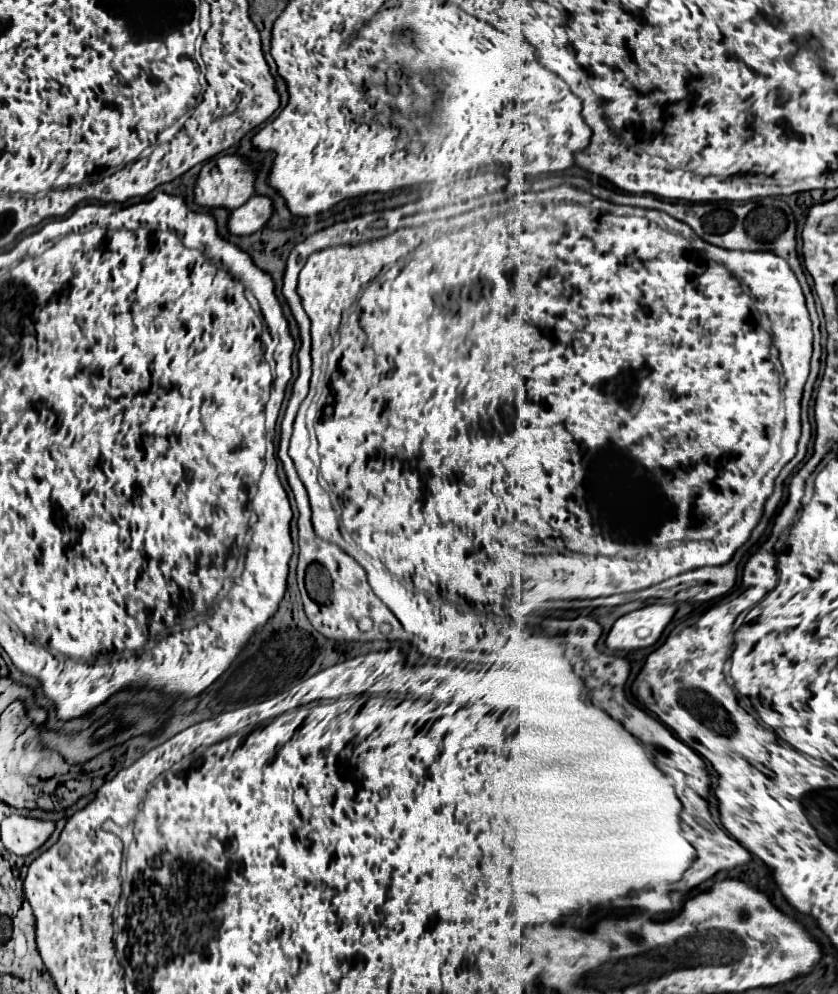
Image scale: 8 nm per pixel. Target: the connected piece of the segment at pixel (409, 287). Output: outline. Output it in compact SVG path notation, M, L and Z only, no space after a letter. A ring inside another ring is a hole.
M557 186L557 188L551 188L551 190L545 190L545 192L539 192L539 194L529 194L529 192L527 192L527 194L521 194L521 196L515 196L515 198L509 198L509 200L505 200L505 202L499 202L499 204L491 204L491 206L483 206L483 208L477 208L477 210L473 210L473 212L467 212L467 214L463 214L463 216L457 216L457 218L451 218L451 220L445 220L445 222L429 222L429 224L425 224L425 226L421 226L421 228L401 228L401 230L397 230L397 232L395 232L395 234L389 234L389 236L385 236L385 238L379 238L379 240L375 240L375 242L367 242L367 244L361 244L361 246L333 246L333 248L325 248L325 250L321 250L321 252L315 252L315 254L311 254L311 256L309 256L309 260L307 260L307 264L305 264L305 266L303 266L303 270L301 270L301 274L299 274L299 284L297 284L297 294L299 294L299 298L301 298L301 302L303 302L303 310L305 310L305 312L307 312L307 316L309 316L309 320L311 320L311 332L313 332L313 334L311 334L311 346L313 346L313 348L311 348L311 350L313 350L313 352L311 352L311 358L313 358L313 376L311 376L311 390L309 390L309 396L307 396L307 398L305 398L305 402L303 402L303 404L301 404L301 408L299 408L299 412L297 412L297 418L295 418L295 426L293 426L293 436L291 436L291 446L289 446L289 456L291 456L291 460L293 460L293 462L295 462L295 468L297 468L297 474L299 474L299 478L301 478L301 482L303 482L303 484L305 484L305 488L307 488L307 494L309 494L309 502L311 502L311 510L313 510L313 520L315 520L315 516L317 516L317 520L321 520L321 524L323 524L323 526L321 526L321 524L319 524L319 526L317 526L317 528L315 528L315 532L317 532L317 536L319 536L319 538L323 538L323 540L329 540L329 542L333 542L333 544L339 544L339 546L341 546L341 548L343 548L343 550L345 550L345 552L347 552L347 554L349 554L349 556L353 556L353 558L355 558L355 560L357 560L357 562L359 562L359 564L361 564L361 566L363 566L363 568L365 568L365 572L375 572L375 570L381 570L381 572L377 572L377 576L369 576L369 584L371 584L371 586L373 586L373 590L375 590L375 594L377 594L377 596L379 596L379 598L381 598L381 600L383 600L383 602L385 602L385 604L387 604L387 606L389 606L389 610L391 610L391 612L393 612L393 614L395 614L395 616L397 616L397 620L399 620L399 622L401 622L401 626L403 626L403 628L405 628L405 630L407 630L407 632L409 632L409 634L415 634L415 636L419 636L419 638L455 638L455 626L453 626L453 622L455 622L455 610L459 610L459 614L463 614L463 618L479 618L479 614L477 614L477 612L486 612L486 613L493 613L493 614L495 614L495 615L497 615L497 616L503 616L503 617L505 617L505 618L506 618L506 619L508 619L508 620L509 620L509 618L510 618L510 619L512 619L512 617L509 617L509 602L502 602L502 601L499 601L499 600L507 600L507 598L509 598L509 596L515 596L515 598L537 598L537 600L575 600L575 598L599 598L599 596L613 596L613 594L621 594L621 592L635 592L635 590L643 590L643 588L649 588L649 586L653 586L653 584L657 584L657 582L663 582L663 580L667 580L667 578L671 578L671 576L677 576L677 574L683 574L683 572L689 572L689 570L695 570L695 568L703 568L703 566L723 566L723 564L727 564L727 562L729 562L729 560L731 560L731 558L733 558L733 554L735 554L735 552L737 552L737 548L739 548L739 546L743 546L743 544L745 544L745 542L747 542L747 540L749 540L749 534L751 534L751 530L753 530L753 528L755 528L755 524L757 524L757 522L759 522L759 518L761 518L761 514L763 514L763 504L765 504L765 500L767 500L767 498L769 498L769 496L771 496L771 492L773 492L773 482L775 482L775 478L777 478L777 474L779 474L779 470L781 470L781 468L783 468L783 466L785 466L785 464L787 464L787 462L789 462L789 460L791 460L791 458L793 458L793 456L795 456L795 452L797 452L797 440L799 440L799 436L801 436L801 418L799 418L799 412L801 412L801 392L803 392L803 386L805 386L805 382L807 382L807 376L809 376L809 372L810 372L810 360L811 360L811 356L812 356L812 345L813 345L813 332L812 332L812 323L811 323L811 320L809 320L809 312L807 312L807 308L805 308L805 297L804 297L804 295L803 295L803 292L801 292L801 286L799 286L799 282L797 282L797 278L795 278L795 274L793 274L793 272L791 272L791 268L789 268L789 266L787 266L787 262L785 262L785 260L783 260L783 258L779 258L779 256L775 256L775 254L771 254L771 252L767 252L767 251L762 251L762 250L761 250L761 251L738 251L738 250L723 250L723 248L719 248L719 246L711 246L711 244L707 244L707 242L703 242L703 240L701 240L701 238L699 238L699 236L695 236L695 232L693 232L693 230L691 230L691 228L689 228L689 226L687 226L687 224L683 224L683 222L679 222L679 220L673 220L673 218L671 218L671 216L669 216L669 214L665 214L665 212L657 212L657 210L645 210L645 208L639 208L639 214L643 214L643 216L637 216L637 214L635 214L635 210L629 210L629 212L627 212L627 214L625 214L625 212L623 212L623 214L621 214L621 212L619 212L619 210L613 210L613 208L611 208L611 204L607 204L607 202L603 202L603 200L597 200L597 198L593 198L593 196L591 196L591 194L587 194L587 192L583 192L583 190L577 190L577 188L571 188L571 186ZM691 246L695 246L695 250L699 250L699 252L701 252L701 254L699 254L699 256L695 256L695 254L693 254L693 250L691 250ZM753 296L755 296L755 300L757 300L757 304L759 304L759 310L763 310L763 312L765 312L765 314L767 314L767 318L769 318L769 322L771 322L771 340L773 340L773 344L775 344L775 348L777 348L777 350L779 350L779 362L781 362L781 366L783 366L783 374L785 374L785 388L783 388L783 392L781 392L781 394L785 394L785 412L787 412L787 416L785 416L785 428L779 428L779 430L775 430L775 434L777 434L777 438L781 438L781 442L779 442L779 450L781 450L781 458L779 458L779 462L775 462L775 466L773 466L773 468L771 468L771 470L767 470L767 472L765 472L765 474L763 474L763 478L761 478L761 480L759 480L759 492L753 492L753 494L747 494L747 492L751 492L751 474L753 474L753 472L755 472L755 470L757 470L757 466L759 466L759 462L761 462L761 458L763 458L763 456L765 456L765 452L767 452L767 450L769 450L769 442L771 442L771 436L773 436L773 428L775 428L775 426L783 426L783 414L777 414L777 412L779 412L779 410L781 410L781 408L783 408L783 398L781 398L781 402L779 402L779 374L777 374L777 370L775 370L775 366L773 366L773 362L771 362L771 360L769 360L769 350L771 350L771 340L769 340L769 334L767 334L767 332L765 332L765 330L763 330L763 328L761 328L761 326L759 326L759 314L757 314L757 312L755 312L755 308L753 308ZM353 304L355 304L355 308L353 308L353 312L351 312L351 314L349 314L349 318L347 318L347 322L345 322L345 324L341 324L341 320L343 320L343 314L345 314L345 312L347 312L347 310L349 310L349 308L351 308L351 306L353 306ZM339 326L341 326L341 334L339 334L339 344L337 344L337 346L335 346L335 356L328 356L328 359L325 359L325 361L324 361L324 366L325 366L325 372L327 372L327 376L325 376L325 380L327 380L327 386L325 386L325 396L323 396L323 400L321 400L321 402L319 402L319 416L317 416L317 422L315 422L315 434L317 434L317 442L319 442L319 456L321 456L321 474L323 474L323 478L325 478L325 482L327 482L327 484L329 484L329 488L331 488L331 492L333 492L333 494L335 494L335 496L337 496L337 498L339 498L339 502L341 502L341 506L343 506L343 514L341 514L341 518L343 518L343 526L345 526L345 528L343 528L343 526L339 526L339 508L335 508L335 506L333 506L333 502L331 502L331 496L329 496L329 494L327 494L327 492L325 492L325 490L323 490L323 488L321 488L321 486L319 486L319 482L317 482L317 468L315 468L315 464L313 464L313 462L311 462L311 458L309 458L309 454L307 454L307 450L309 450L309 444L311 444L311 442L309 442L309 430L307 430L307 426L305 426L305 412L307 412L307 408L309 408L309 406L311 406L311 400L313 400L313 396L315 396L315 386L317 386L317 380L319 380L319 374L321 374L321 364L323 364L323 356L325 356L325 354L327 354L327 350L325 350L325 348L327 348L327 344L329 344L329 350L331 350L331 342L333 342L333 338L331 338L331 334L335 334L335 330L339 330ZM623 350L639 350L639 354L623 354ZM603 540L611 540L611 544L613 544L613 546L617 546L617 554L615 554L615 552L609 552L609 546L607 546L607 550L603 550Z

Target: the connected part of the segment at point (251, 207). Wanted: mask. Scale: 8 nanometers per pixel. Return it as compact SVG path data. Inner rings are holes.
M253 196L243 206L235 208L227 220L227 230L233 236L249 236L261 230L273 214L271 200L265 196Z

